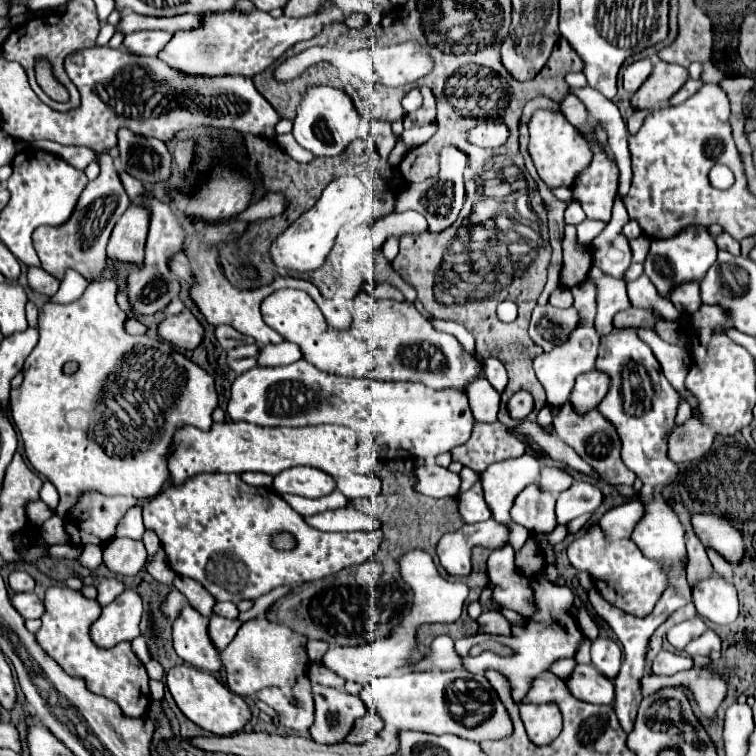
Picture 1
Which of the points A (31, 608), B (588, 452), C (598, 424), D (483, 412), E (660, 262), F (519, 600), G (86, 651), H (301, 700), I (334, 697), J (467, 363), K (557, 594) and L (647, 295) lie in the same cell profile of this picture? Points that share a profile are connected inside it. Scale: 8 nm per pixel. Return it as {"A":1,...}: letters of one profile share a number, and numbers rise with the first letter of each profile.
{"A":1,"B":2,"C":2,"D":3,"E":4,"F":5,"G":6,"H":7,"I":8,"J":9,"K":10,"L":11}

